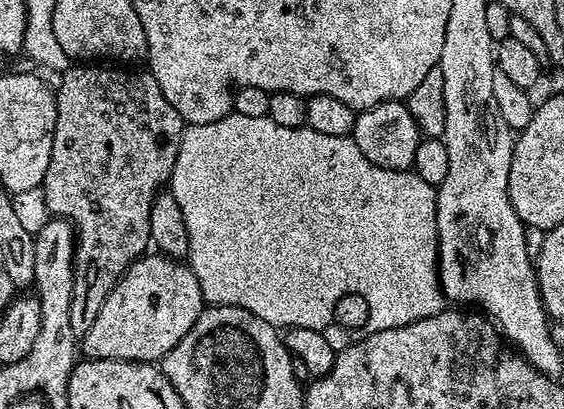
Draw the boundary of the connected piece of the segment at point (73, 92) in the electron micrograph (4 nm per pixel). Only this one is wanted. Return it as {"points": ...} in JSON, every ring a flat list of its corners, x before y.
{"points":[[72,65,59,76,60,87,55,88,58,117,54,125,54,145,50,153,50,165,44,174,42,188,48,206,49,216,66,217,76,229,76,260,74,261,74,289,70,297,70,329,78,337,90,333,90,325,94,325,94,317,98,317,98,309,102,309,102,301,110,297,114,285,128,271,128,266,135,263,141,255,149,250,152,234,150,233,150,209,154,205,154,197,171,180,174,161,178,161,178,145,182,141,182,133,186,126,184,118,166,101,162,89,158,89,158,81,154,81,151,71,147,69,129,69,124,65]]}

